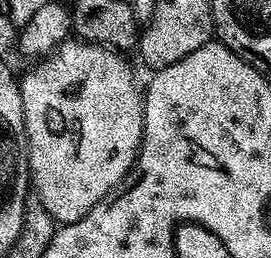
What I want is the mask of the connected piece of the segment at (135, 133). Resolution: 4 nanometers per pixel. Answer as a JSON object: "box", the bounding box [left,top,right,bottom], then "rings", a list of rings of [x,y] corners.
{"box":[20,38,145,225],"rings":[[[70,38],[53,53],[46,56],[36,65],[34,72],[20,77],[21,97],[23,98],[23,118],[25,119],[25,137],[29,139],[29,174],[32,191],[39,194],[43,206],[47,206],[47,214],[57,221],[58,225],[79,222],[91,209],[101,201],[110,190],[134,167],[137,154],[141,150],[141,138],[145,134],[145,101],[142,89],[137,89],[137,80],[129,69],[126,57],[122,53],[100,45],[84,43],[76,38]]]}

